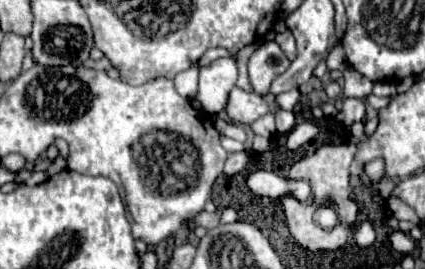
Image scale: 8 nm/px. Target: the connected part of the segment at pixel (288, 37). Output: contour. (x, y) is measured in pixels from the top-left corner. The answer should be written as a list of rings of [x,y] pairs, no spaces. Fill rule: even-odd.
[[[289,32],[277,34],[277,36],[275,36],[275,42],[281,46],[281,50],[285,52],[285,56],[287,56],[289,60],[295,60],[297,50],[295,50],[295,38],[293,38],[293,34],[289,34]]]

